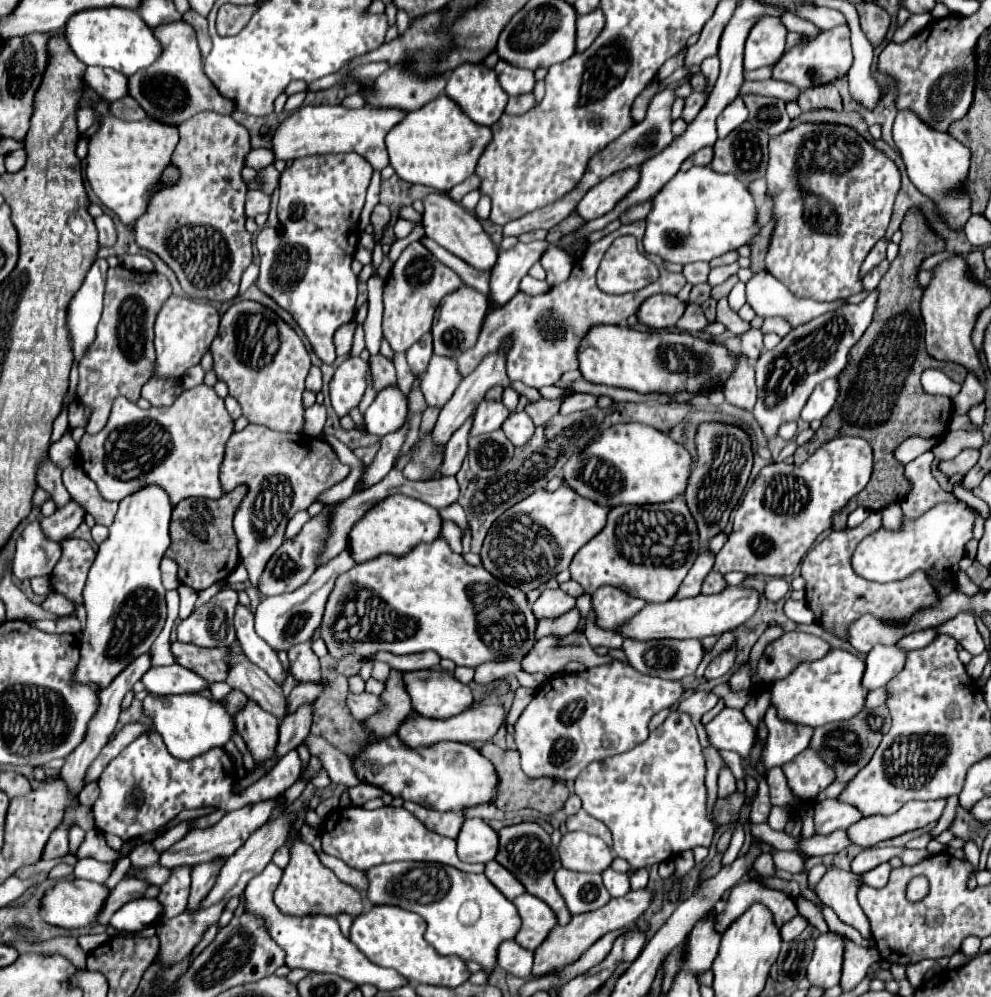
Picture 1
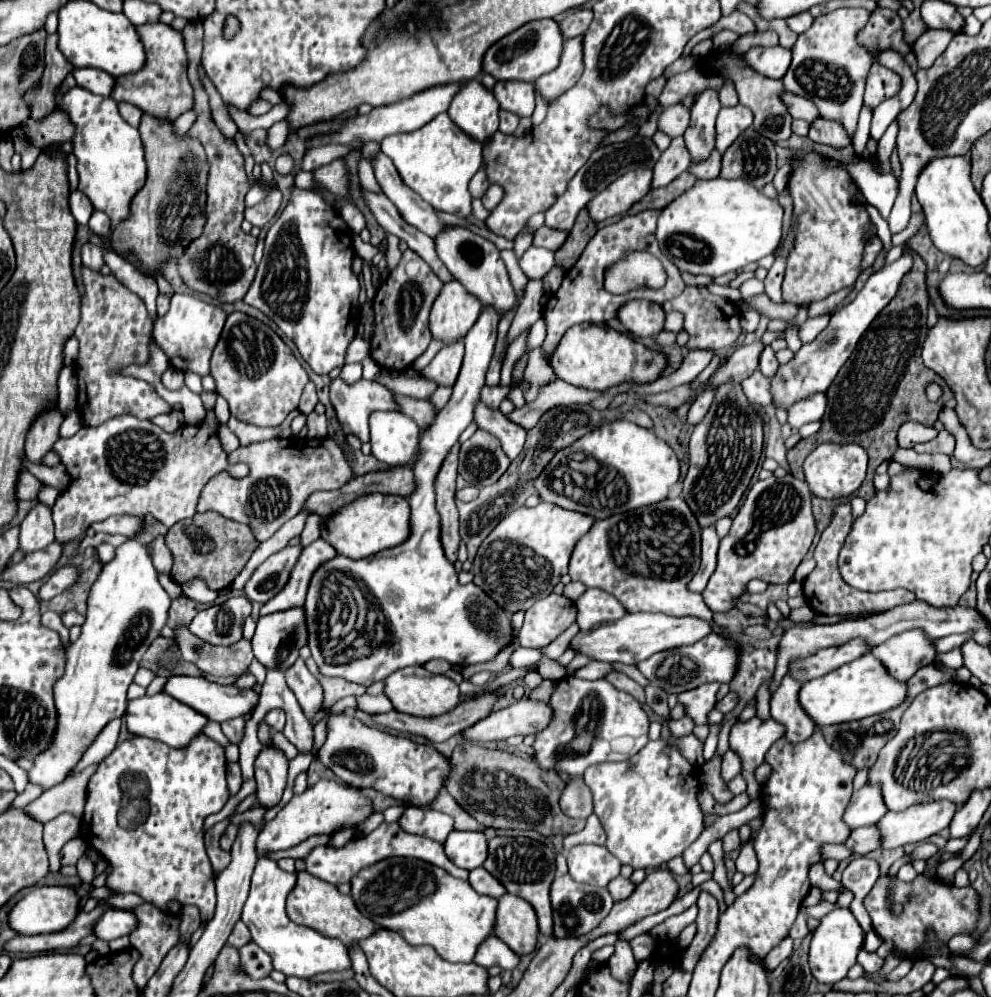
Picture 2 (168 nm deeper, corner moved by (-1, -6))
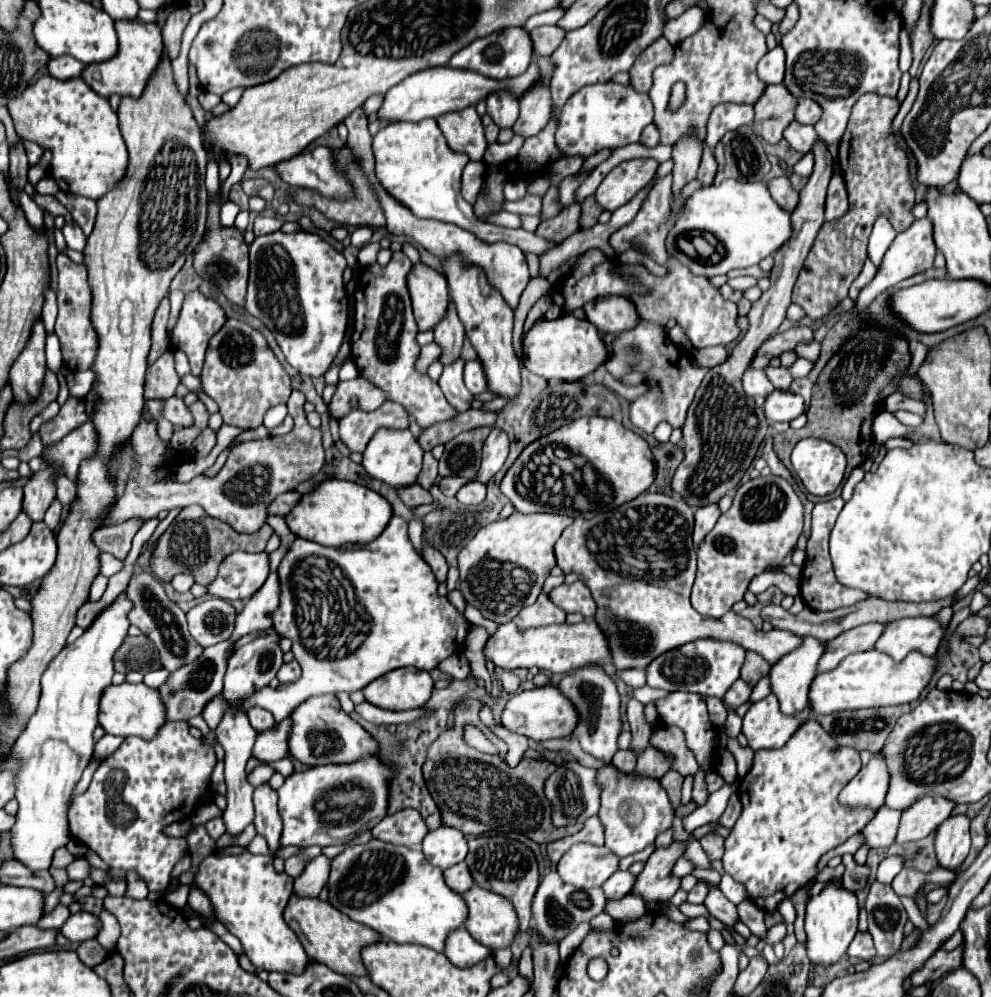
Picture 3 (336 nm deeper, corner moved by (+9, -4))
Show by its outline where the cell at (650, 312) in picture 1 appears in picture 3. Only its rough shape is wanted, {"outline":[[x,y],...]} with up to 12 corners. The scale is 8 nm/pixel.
{"outline":[[629,298],[583,306],[599,332],[621,334],[641,320]]}

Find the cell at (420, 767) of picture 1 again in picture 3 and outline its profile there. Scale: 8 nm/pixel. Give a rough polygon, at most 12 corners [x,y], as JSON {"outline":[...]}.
{"outline":[[333,694],[291,714],[289,752],[307,766],[379,754]]}

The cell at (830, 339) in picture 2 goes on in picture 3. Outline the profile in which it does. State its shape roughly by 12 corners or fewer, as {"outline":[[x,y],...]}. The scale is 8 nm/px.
{"outline":[[927,218],[899,232],[873,280],[859,292],[861,314],[891,286],[933,266]]}

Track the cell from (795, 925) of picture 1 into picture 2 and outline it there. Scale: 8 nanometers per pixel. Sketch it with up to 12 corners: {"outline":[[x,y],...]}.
{"outline":[[793,940],[781,942],[763,958],[763,968],[771,974],[791,956]]}

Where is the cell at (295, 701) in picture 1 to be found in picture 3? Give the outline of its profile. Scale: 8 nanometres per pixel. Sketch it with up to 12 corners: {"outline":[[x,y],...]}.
{"outline":[[261,708],[249,710],[251,726],[257,732],[275,724],[273,714]]}

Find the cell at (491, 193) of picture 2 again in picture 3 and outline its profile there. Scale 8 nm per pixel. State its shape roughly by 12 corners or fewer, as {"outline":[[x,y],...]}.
{"outline":[[527,194],[513,202],[521,214],[541,218],[541,198]]}

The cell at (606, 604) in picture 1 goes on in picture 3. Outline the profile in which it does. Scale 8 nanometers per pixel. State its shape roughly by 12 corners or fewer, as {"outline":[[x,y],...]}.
{"outline":[[557,586],[549,598],[567,614],[595,618],[597,604],[589,588]]}

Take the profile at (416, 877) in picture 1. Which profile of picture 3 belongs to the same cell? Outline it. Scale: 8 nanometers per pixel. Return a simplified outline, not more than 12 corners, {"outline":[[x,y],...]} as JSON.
{"outline":[[375,838],[333,858],[337,910],[443,952],[469,916],[421,850]]}

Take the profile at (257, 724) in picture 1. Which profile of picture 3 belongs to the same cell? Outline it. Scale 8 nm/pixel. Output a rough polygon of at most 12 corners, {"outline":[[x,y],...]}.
{"outline":[[263,782],[253,804],[257,832],[277,850],[281,816],[277,792]]}

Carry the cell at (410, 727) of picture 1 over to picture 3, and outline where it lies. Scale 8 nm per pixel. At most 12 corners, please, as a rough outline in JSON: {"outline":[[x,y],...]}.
{"outline":[[557,686],[513,694],[499,724],[539,742],[567,738],[577,714]]}

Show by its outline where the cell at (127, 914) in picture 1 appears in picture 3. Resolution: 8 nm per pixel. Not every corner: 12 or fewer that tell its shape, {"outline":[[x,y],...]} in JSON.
{"outline":[[77,912],[61,926],[71,942],[93,940],[101,920],[91,912]]}

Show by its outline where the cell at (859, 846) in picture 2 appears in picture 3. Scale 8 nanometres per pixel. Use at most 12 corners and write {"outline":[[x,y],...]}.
{"outline":[[881,806],[859,832],[871,850],[891,846],[901,810]]}

